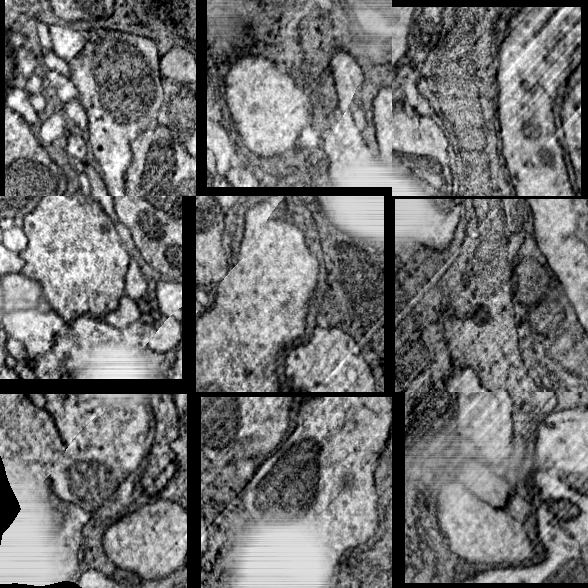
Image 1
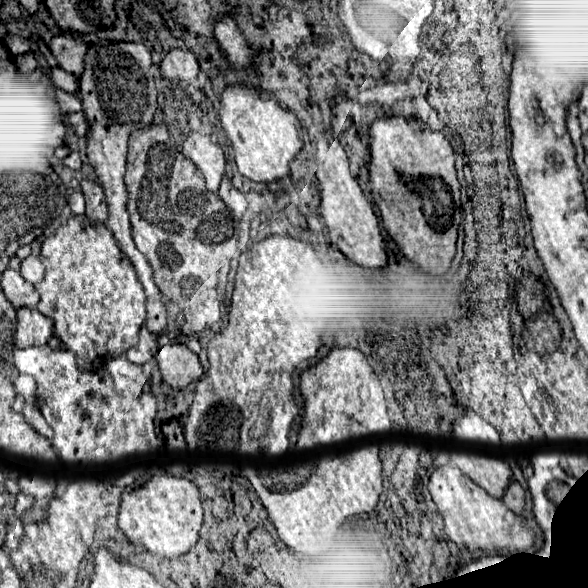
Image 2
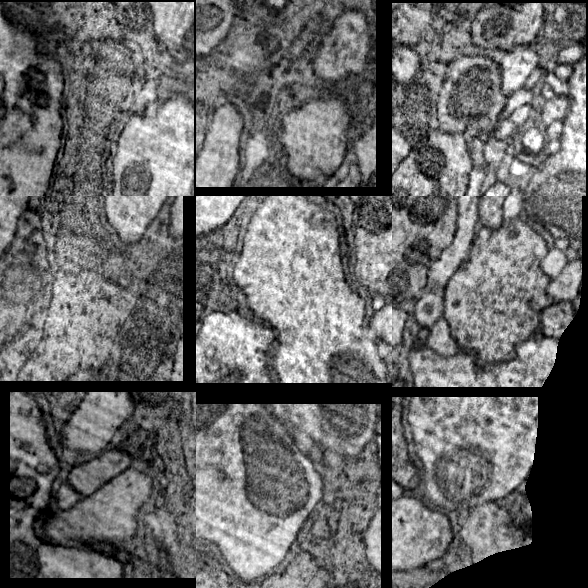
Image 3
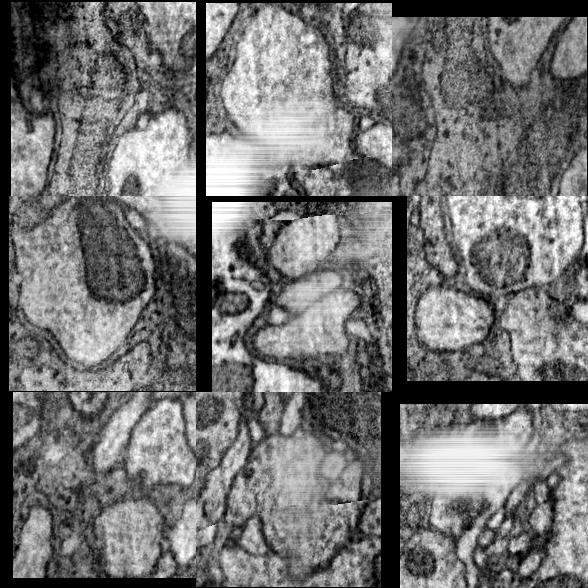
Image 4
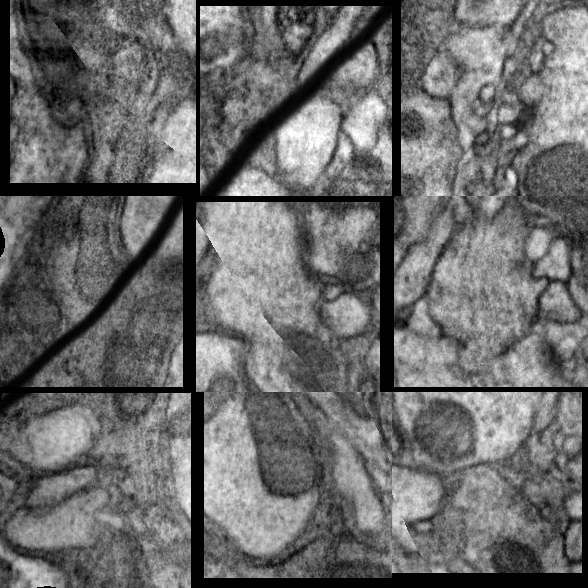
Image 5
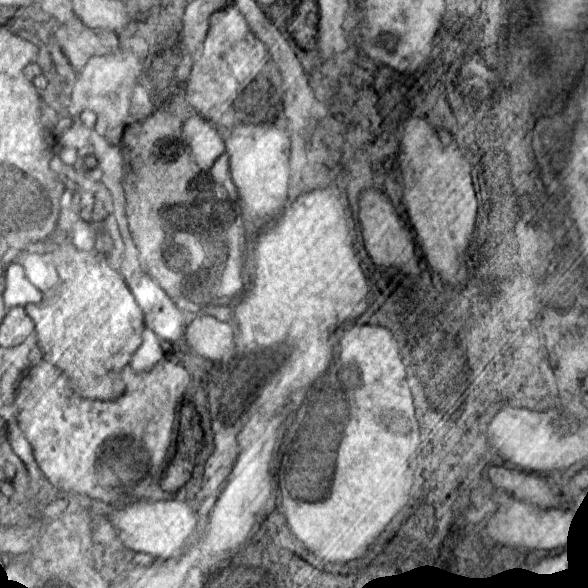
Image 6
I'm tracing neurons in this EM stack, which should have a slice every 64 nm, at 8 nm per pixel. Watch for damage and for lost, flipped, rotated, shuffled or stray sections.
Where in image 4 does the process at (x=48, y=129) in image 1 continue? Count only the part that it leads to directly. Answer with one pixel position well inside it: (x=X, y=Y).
(x=521, y=546)

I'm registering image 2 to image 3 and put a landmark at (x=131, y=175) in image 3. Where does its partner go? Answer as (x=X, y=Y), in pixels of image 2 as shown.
(x=443, y=203)

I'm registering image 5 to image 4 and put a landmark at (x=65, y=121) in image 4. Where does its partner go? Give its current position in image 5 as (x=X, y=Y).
(x=103, y=128)

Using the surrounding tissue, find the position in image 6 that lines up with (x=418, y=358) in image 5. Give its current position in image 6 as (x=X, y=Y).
(x=151, y=386)

